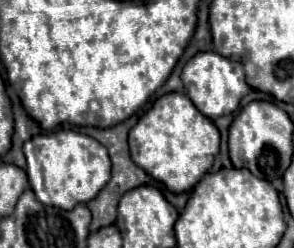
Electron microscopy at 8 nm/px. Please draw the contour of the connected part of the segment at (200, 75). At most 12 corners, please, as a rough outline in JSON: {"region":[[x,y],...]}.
{"region":[[212,51],[182,71],[186,95],[210,119],[250,91],[242,63]]}

